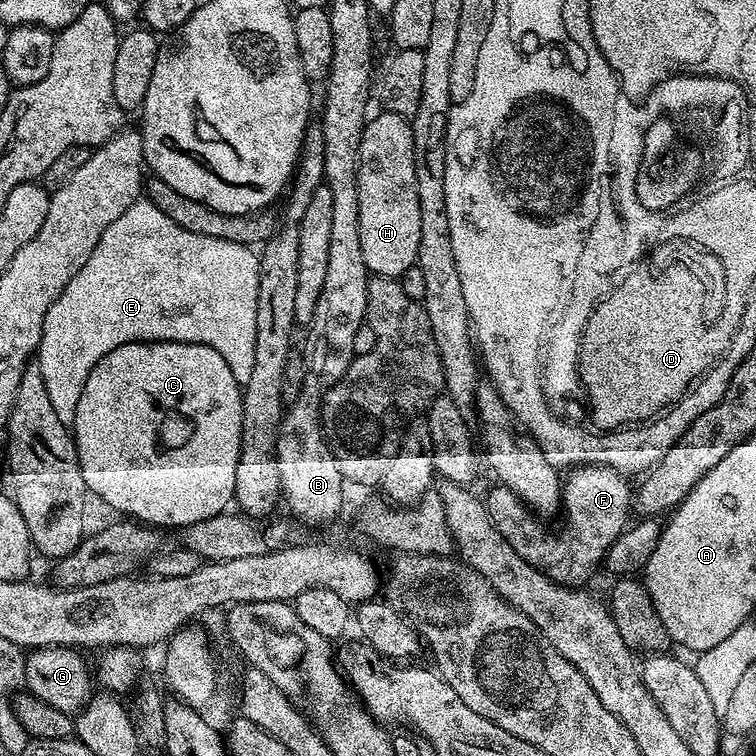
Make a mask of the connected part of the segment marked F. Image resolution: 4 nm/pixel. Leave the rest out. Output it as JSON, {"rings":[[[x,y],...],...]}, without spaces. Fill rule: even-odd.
{"rings":[[[581,464],[562,480],[562,517],[564,529],[551,532],[541,517],[527,508],[508,488],[495,486],[486,495],[488,513],[502,538],[522,554],[530,566],[545,572],[556,584],[583,585],[583,580],[596,568],[592,556],[607,557],[608,548],[628,527],[634,512],[634,484],[616,468],[605,464]]]}

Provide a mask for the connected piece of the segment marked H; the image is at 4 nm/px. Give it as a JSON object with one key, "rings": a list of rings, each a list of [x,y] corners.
{"rings":[[[377,111],[376,117],[364,125],[358,150],[358,234],[362,237],[362,258],[373,277],[398,278],[412,268],[418,258],[420,241],[420,211],[418,211],[418,182],[414,178],[414,134],[405,117]]]}

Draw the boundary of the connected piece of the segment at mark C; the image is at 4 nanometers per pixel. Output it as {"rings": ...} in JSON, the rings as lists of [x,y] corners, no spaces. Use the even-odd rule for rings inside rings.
{"rings":[[[145,340],[138,344],[123,344],[118,346],[118,350],[110,350],[110,354],[106,354],[106,358],[99,360],[94,370],[90,370],[90,378],[86,378],[86,386],[82,386],[82,398],[78,398],[78,414],[74,414],[74,422],[70,425],[76,441],[76,453],[85,489],[91,495],[93,492],[98,499],[105,500],[110,507],[124,512],[120,514],[125,517],[135,518],[149,526],[180,530],[194,522],[219,516],[234,500],[234,470],[238,470],[238,454],[242,442],[243,405],[242,385],[234,378],[234,370],[230,370],[230,366],[226,366],[226,358],[222,358],[218,350],[210,350],[210,346],[173,340]]]}

